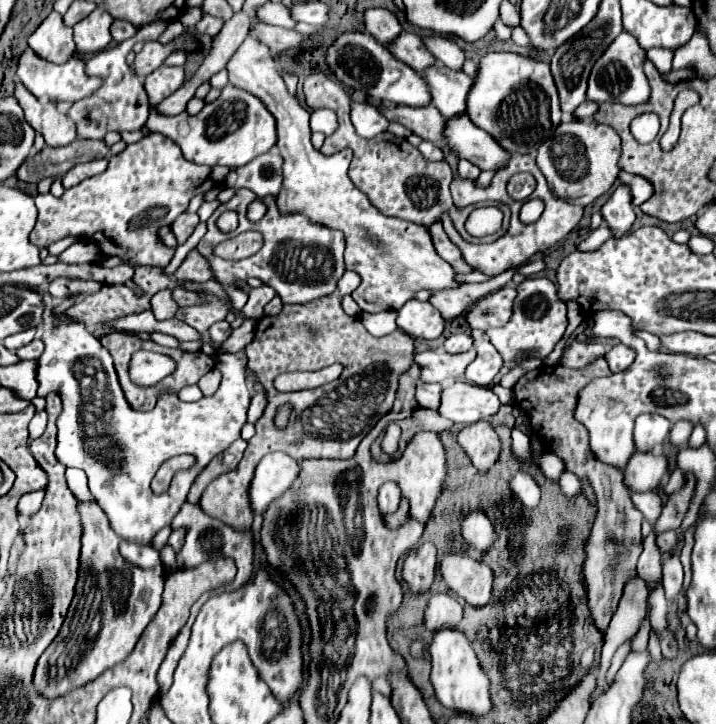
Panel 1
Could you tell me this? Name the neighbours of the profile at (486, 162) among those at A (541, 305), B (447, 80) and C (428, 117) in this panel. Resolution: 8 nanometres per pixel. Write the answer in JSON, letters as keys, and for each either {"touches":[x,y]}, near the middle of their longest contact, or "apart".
{"A":"apart","B":{"touches":[457,117]},"C":{"touches":[445,132]}}

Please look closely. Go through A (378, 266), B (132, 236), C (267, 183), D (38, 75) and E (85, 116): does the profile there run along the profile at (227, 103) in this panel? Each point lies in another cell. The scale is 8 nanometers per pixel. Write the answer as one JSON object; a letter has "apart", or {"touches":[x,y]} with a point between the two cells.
{"A":{"touches":[263,104]},"B":{"touches":[181,149]},"C":{"touches":[252,159]},"D":"apart","E":{"touches":[148,117]}}

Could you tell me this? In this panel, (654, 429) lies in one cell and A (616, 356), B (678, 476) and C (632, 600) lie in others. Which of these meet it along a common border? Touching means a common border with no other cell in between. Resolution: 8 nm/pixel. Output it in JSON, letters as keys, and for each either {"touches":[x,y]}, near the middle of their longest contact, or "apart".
{"A":"apart","B":"apart","C":"apart"}

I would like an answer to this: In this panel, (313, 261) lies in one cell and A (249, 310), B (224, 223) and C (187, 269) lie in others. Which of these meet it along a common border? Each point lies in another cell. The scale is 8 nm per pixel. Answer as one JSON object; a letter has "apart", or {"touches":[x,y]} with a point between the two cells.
{"A":{"touches":[270,287]},"B":{"touches":[229,231]},"C":{"touches":[206,259]}}

